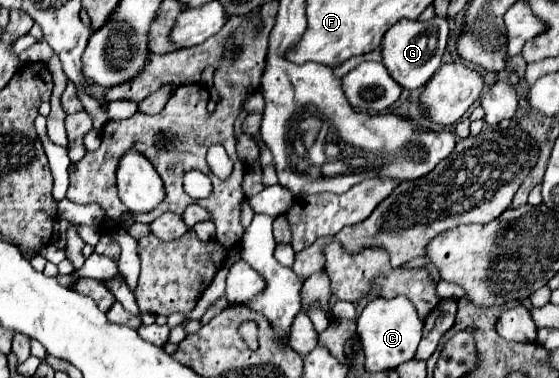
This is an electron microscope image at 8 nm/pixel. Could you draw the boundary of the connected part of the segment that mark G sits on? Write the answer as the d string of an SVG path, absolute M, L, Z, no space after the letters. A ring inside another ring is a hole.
M433 17L429 21L401 19L383 37L383 65L401 87L419 89L439 69L447 45L447 35L449 35L449 23L443 17Z

